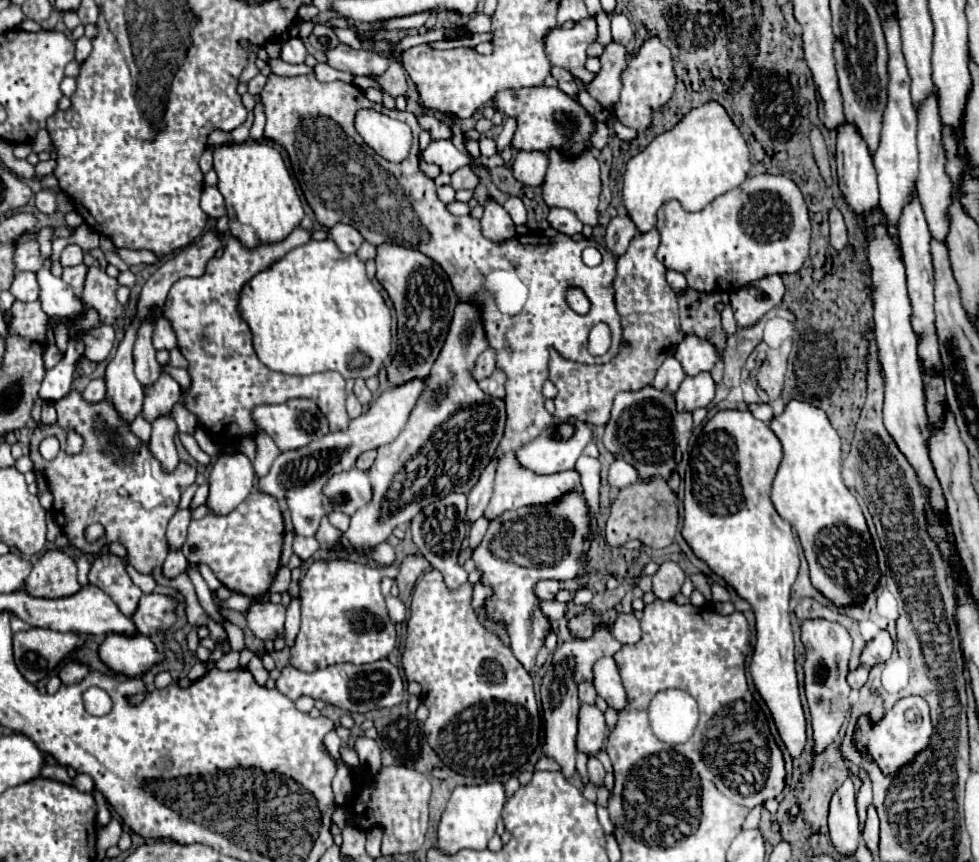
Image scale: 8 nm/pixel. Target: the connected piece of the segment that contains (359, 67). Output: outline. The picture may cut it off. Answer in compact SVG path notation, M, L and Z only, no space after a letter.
M338 45L336 49L328 51L328 65L348 71L354 77L366 75L366 77L378 77L384 75L388 65L391 64L390 57L386 53L372 51L356 51L348 45Z

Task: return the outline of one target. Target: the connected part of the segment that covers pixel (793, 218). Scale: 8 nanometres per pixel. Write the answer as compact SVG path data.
M784 175L748 177L742 185L716 197L710 205L696 213L684 211L676 201L666 203L658 211L658 231L662 235L662 241L656 257L664 267L680 271L692 289L704 293L730 293L736 287L744 287L756 279L762 279L764 275L796 273L808 255L810 243L810 221L804 197L794 181Z

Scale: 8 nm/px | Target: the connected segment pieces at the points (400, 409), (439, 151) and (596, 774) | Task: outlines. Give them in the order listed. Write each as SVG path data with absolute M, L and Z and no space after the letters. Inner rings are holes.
M414 379L412 383L406 383L404 387L392 387L388 391L384 391L378 399L374 399L368 407L368 411L364 411L360 417L350 421L350 427L344 431L334 431L328 433L322 439L316 439L300 449L292 449L292 451L282 451L268 475L258 477L256 487L276 499L286 499L288 501L288 509L292 513L292 521L296 525L296 535L306 535L306 537L314 537L320 525L320 519L324 515L322 503L320 503L320 491L324 487L324 483L340 473L340 471L348 471L348 467L354 465L356 457L368 449L378 449L384 443L390 443L404 427L412 407L416 405L416 399L420 397L420 391L424 389L424 379Z
M430 141L430 145L422 151L422 159L426 163L436 163L442 173L452 175L456 169L464 167L464 165L485 165L489 167L503 166L505 162L500 155L494 157L480 156L474 158L468 153L460 153L450 141Z
M590 757L590 759L588 759L588 777L590 777L590 781L592 781L596 787L600 787L600 785L604 783L604 775L606 775L606 771L604 771L602 763L600 763L596 757Z

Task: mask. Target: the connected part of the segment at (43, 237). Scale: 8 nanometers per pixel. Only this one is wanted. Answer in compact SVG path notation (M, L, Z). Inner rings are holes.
M50 225L42 227L42 231L40 231L40 245L42 245L40 251L44 251L44 267L38 271L42 311L48 315L48 319L52 319L52 317L60 317L60 323L62 323L68 331L74 331L74 335L84 343L84 347L86 347L84 355L86 355L90 361L94 361L94 363L104 361L109 357L110 352L114 347L115 330L112 329L110 325L102 323L100 317L98 317L98 313L96 313L96 309L88 307L88 305L86 305L86 303L74 293L72 287L68 287L62 279L58 279L58 277L54 277L54 275L50 273L52 239L54 239L54 227L50 227Z

